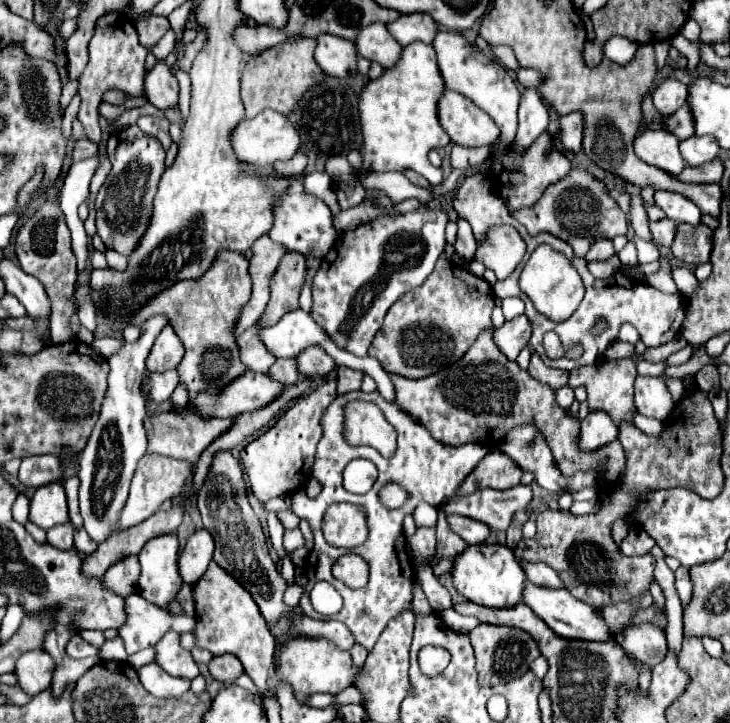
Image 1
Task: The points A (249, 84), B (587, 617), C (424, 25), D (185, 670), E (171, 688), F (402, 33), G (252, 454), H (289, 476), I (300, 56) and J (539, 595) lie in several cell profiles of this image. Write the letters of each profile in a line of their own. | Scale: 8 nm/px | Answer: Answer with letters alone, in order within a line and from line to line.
A I
B J
C F
D
E
G H

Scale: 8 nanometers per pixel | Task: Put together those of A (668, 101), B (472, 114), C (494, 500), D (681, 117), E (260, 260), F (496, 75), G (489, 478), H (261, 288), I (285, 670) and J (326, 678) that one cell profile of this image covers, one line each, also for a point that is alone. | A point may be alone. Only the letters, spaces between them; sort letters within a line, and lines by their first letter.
A
B
C
D
E H
F
G
I J

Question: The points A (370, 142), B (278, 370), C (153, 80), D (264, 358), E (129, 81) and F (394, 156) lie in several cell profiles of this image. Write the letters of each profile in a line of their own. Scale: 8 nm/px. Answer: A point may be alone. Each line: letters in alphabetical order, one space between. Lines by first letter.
A F
B
C
D
E

